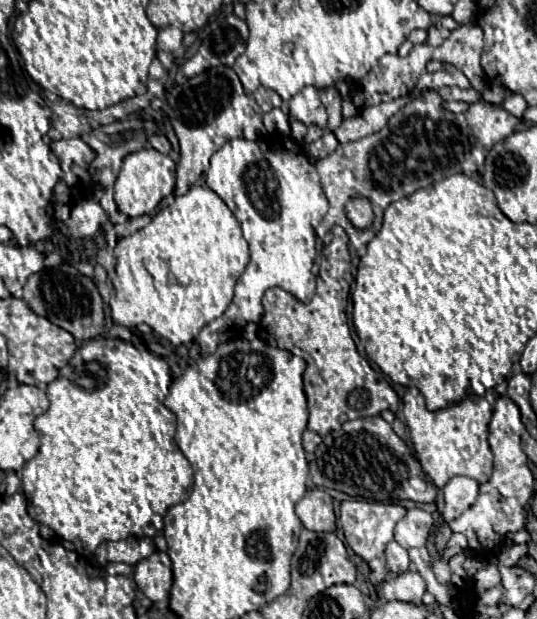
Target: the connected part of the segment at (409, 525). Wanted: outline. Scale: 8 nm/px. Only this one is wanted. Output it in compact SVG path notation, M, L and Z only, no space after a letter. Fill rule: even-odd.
M413 508L405 514L405 518L395 526L395 540L403 548L425 546L433 528L433 516L421 508Z

